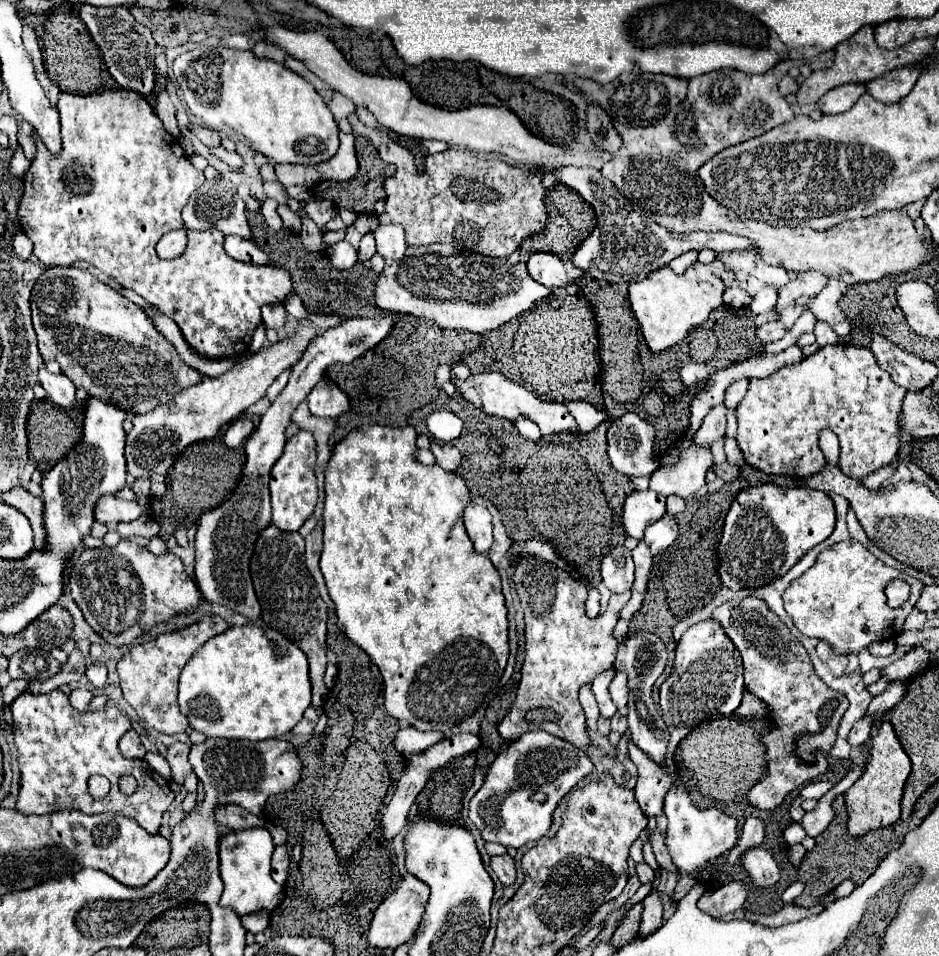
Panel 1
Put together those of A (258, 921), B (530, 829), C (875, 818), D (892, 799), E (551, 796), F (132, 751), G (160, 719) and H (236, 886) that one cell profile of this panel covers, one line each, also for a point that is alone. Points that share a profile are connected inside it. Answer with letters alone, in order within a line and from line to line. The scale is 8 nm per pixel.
A
B E
C D
F
G
H

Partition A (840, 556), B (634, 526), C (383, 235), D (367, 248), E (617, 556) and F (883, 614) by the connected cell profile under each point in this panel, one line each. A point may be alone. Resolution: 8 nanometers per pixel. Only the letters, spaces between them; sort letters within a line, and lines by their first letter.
A F
B
C
D
E

